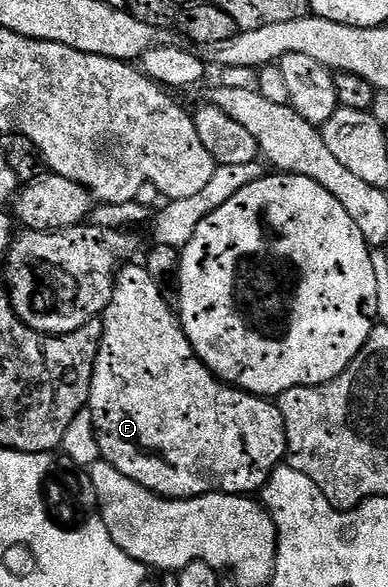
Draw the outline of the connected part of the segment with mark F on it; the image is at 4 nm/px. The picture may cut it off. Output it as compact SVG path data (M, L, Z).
M136 264L121 265L116 275L116 287L112 293L112 299L103 312L104 335L94 364L94 376L88 397L87 409L92 412L101 459L118 468L122 476L142 484L142 488L160 494L163 498L200 498L203 494L252 496L263 491L265 484L268 483L268 475L285 461L288 453L286 424L282 420L279 405L275 401L261 398L259 394L247 394L244 390L229 386L221 382L211 370L206 369L204 361L193 352L190 340L181 328L180 319L174 313L173 307L172 310L168 307L168 302L164 299L165 291L149 276L143 265L132 265Z

